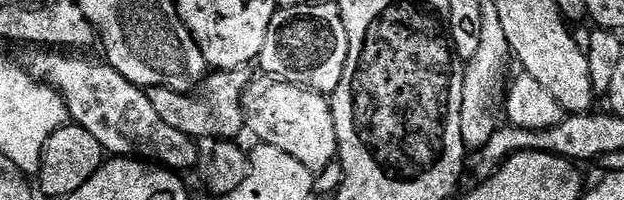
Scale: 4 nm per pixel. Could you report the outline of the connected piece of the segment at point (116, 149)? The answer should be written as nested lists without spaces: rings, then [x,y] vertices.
[[[39,47],[31,53],[25,60],[25,68],[36,81],[42,81],[45,85],[50,85],[56,89],[63,100],[67,103],[67,112],[70,120],[74,124],[79,125],[85,131],[89,131],[89,135],[93,135],[93,139],[97,139],[97,143],[101,143],[101,147],[111,155],[138,155],[140,158],[146,159],[151,163],[158,163],[160,166],[166,167],[172,171],[184,171],[183,169],[191,169],[199,161],[200,147],[192,138],[177,131],[176,128],[169,127],[157,115],[156,108],[150,102],[148,94],[144,92],[140,86],[129,83],[129,79],[125,79],[125,75],[121,75],[111,65],[104,63],[102,60],[90,61],[89,58],[83,57],[87,55],[72,55],[67,51],[48,51],[46,48]]]

